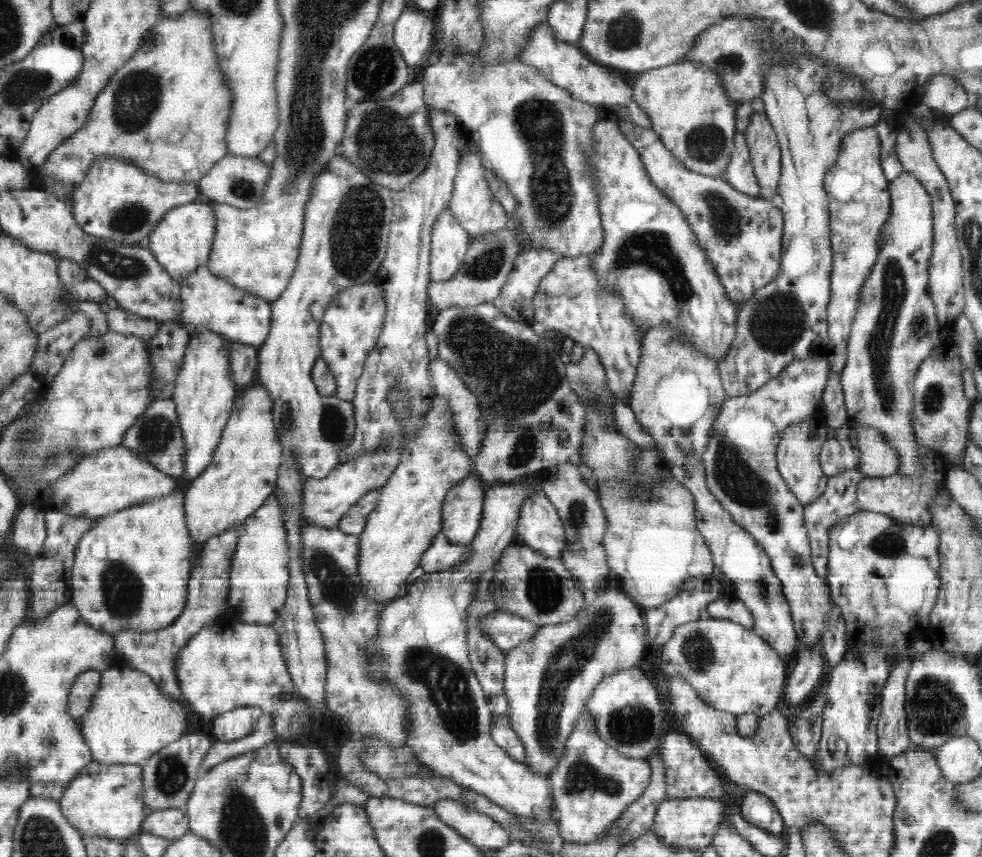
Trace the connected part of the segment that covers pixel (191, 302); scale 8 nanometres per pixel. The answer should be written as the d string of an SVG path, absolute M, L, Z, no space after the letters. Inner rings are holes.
M206 264L196 268L194 274L190 274L182 284L180 284L180 301L182 301L182 322L190 324L194 330L204 332L211 330L223 334L229 340L248 346L260 346L269 335L271 327L271 308L270 301L262 300L259 296L248 294L241 288L235 288L227 280L219 276L213 276Z

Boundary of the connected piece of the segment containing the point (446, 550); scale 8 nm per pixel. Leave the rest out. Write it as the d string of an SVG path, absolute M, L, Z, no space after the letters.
M440 533L424 551L419 565L429 575L459 565L468 555L468 546L450 543Z

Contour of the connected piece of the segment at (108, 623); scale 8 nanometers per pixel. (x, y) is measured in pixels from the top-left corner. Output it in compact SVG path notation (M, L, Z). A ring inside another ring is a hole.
M171 492L160 498L147 500L143 503L125 508L124 510L99 517L96 521L96 526L94 526L92 530L88 530L88 532L84 534L84 538L78 542L74 551L74 562L71 572L71 604L78 609L80 616L96 630L111 635L121 630L142 632L157 631L166 628L180 616L181 610L184 610L184 605L186 604L188 581L192 566L192 562L190 562L189 558L192 556L192 548L194 548L192 541L190 541L190 535L188 535L188 529L186 529L185 510L182 502L184 502L184 496L182 496L182 494Z

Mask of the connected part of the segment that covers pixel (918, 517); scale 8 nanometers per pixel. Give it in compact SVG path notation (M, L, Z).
M919 445L918 454L921 470L914 477L904 477L900 474L888 477L864 477L857 490L859 510L887 514L900 523L913 524L914 526L930 525L932 515L929 510L929 502L944 486L949 468L943 456L933 448Z

